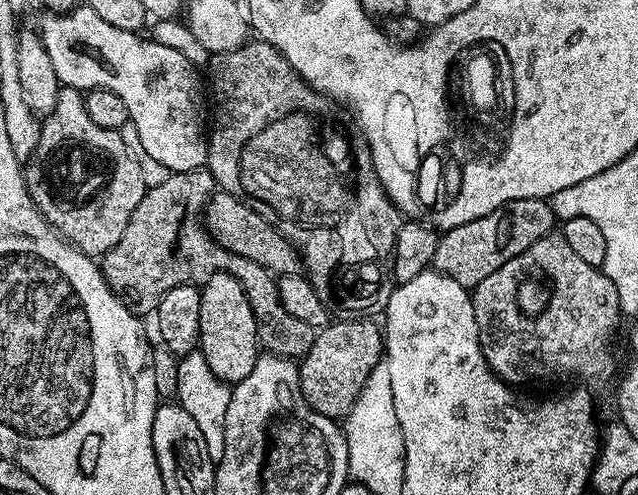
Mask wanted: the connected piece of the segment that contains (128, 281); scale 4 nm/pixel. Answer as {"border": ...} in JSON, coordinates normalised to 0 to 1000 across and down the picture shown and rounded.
{"border":[[[321,337],[270,347],[262,358],[262,366],[232,380],[218,414],[212,414],[212,430],[205,430],[205,446],[199,446],[199,463],[193,463],[193,479],[187,479],[187,495],[180,495],[168,513],[157,517],[158,554],[165,558],[168,576],[183,594],[201,628],[207,628],[216,640],[227,640],[232,628],[234,634],[245,630],[249,608],[255,608],[255,600],[268,584],[281,576],[313,582],[315,574],[340,547],[362,552],[362,560],[368,560],[375,576],[381,576],[381,592],[387,592],[387,608],[393,608],[393,632],[400,632],[404,695],[420,715],[461,729],[470,727],[487,705],[497,669],[487,657],[456,640],[456,632],[450,632],[450,624],[440,620],[440,612],[434,606],[434,564],[414,539],[387,527],[387,519],[375,519],[375,511],[362,511],[350,503],[328,477],[328,469],[318,457],[318,428],[337,380],[339,370]]]}

